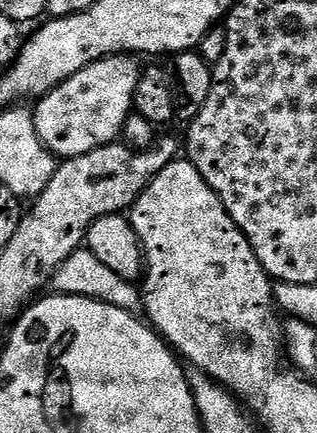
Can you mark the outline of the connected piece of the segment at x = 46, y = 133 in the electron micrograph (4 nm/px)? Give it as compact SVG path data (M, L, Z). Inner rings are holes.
M113 54L109 58L101 58L89 66L84 66L75 76L63 80L50 94L44 94L36 103L37 108L32 111L35 128L38 130L39 140L58 159L83 156L100 146L110 146L122 137L125 122L134 113L133 97L135 84L141 79L142 63L136 57L128 54Z

